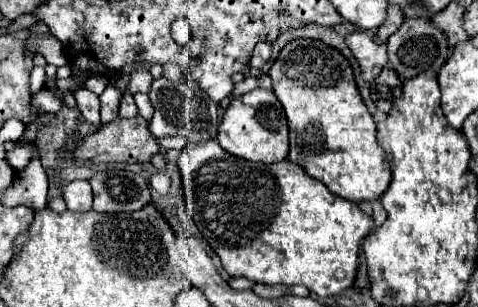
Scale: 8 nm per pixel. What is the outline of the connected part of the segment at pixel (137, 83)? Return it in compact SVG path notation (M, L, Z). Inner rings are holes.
M137 59L133 64L136 66L136 69L131 73L131 77L129 77L127 93L131 93L131 95L135 95L135 93L149 93L149 85L153 81L151 73L141 67L143 65L142 60Z

